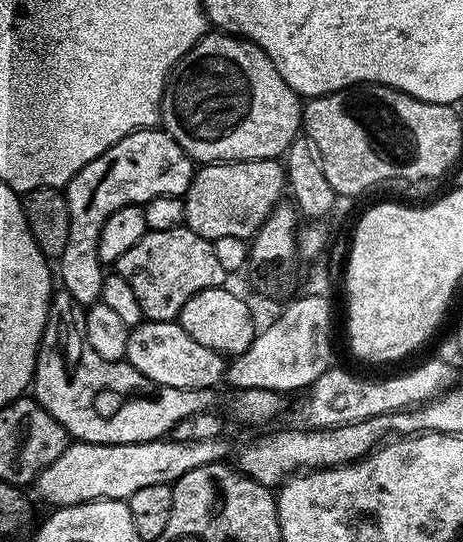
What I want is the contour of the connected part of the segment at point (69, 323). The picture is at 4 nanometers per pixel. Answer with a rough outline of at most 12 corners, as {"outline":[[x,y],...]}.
{"outline":[[65,289],[32,397],[83,442],[164,439],[216,389],[157,386],[87,344]]}

